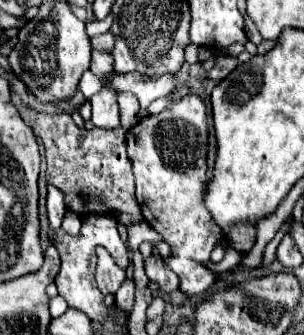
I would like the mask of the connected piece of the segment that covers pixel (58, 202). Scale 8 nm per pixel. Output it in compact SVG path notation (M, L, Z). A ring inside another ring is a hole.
M47 188L49 194L47 194L47 216L49 216L49 228L51 232L57 230L61 226L61 220L65 216L65 200L63 200L63 192L59 192L59 188Z

